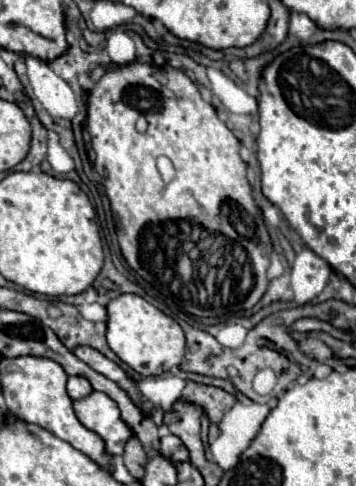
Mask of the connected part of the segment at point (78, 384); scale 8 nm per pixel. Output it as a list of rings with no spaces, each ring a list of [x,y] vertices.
[[[69,377],[69,381],[67,381],[67,393],[73,399],[83,399],[89,393],[93,393],[93,387],[91,387],[91,383],[85,377]]]

